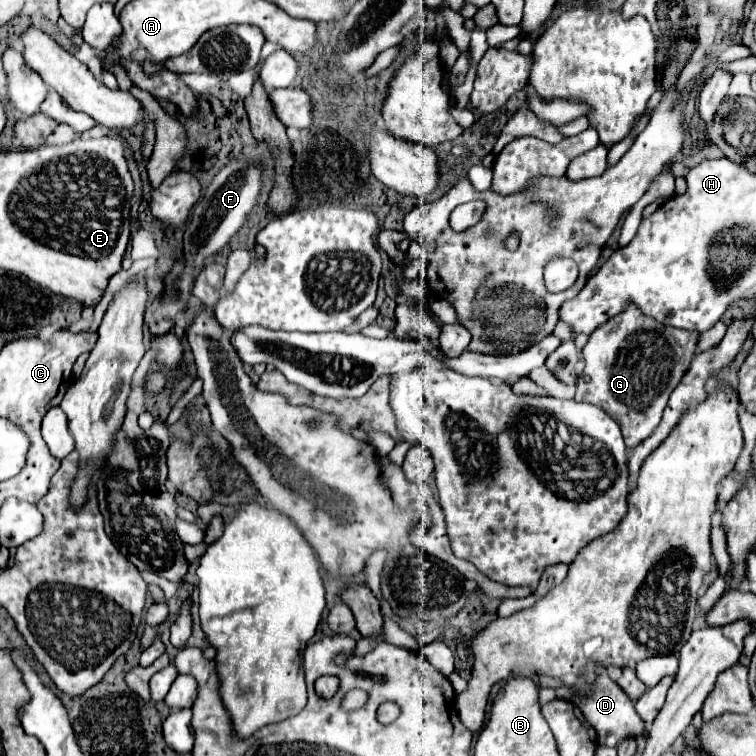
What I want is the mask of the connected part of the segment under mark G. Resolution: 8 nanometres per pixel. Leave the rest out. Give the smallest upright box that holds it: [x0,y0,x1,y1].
[576,304,700,448]

